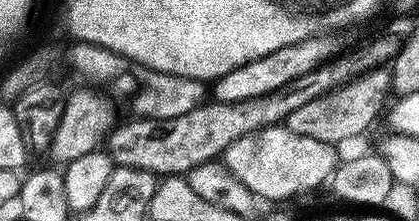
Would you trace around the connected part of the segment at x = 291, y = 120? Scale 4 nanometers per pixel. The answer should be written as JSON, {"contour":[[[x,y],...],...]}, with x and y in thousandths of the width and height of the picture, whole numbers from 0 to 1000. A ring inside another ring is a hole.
{"contour":[[[914,299],[888,308],[809,394],[771,407],[764,434],[745,430],[726,475],[685,520],[680,561],[695,593],[728,624],[757,624],[757,643],[809,661],[816,656],[816,633],[838,633],[845,615],[862,611],[902,534],[905,502],[909,525],[926,466],[924,430],[936,430],[936,416],[931,321]]]}

